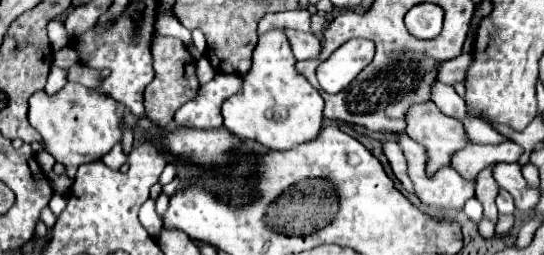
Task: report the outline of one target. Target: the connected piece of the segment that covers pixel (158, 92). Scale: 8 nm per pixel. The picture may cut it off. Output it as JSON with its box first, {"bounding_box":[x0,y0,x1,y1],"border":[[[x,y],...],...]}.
{"bounding_box":[144,35,200,127],"border":[[[156,35],[156,39],[152,39],[150,51],[152,51],[152,63],[154,63],[156,77],[144,91],[144,113],[154,125],[166,127],[172,121],[174,113],[186,101],[190,101],[200,89],[200,83],[196,77],[196,63],[194,63],[190,51],[186,49],[186,45],[174,37]]]}

